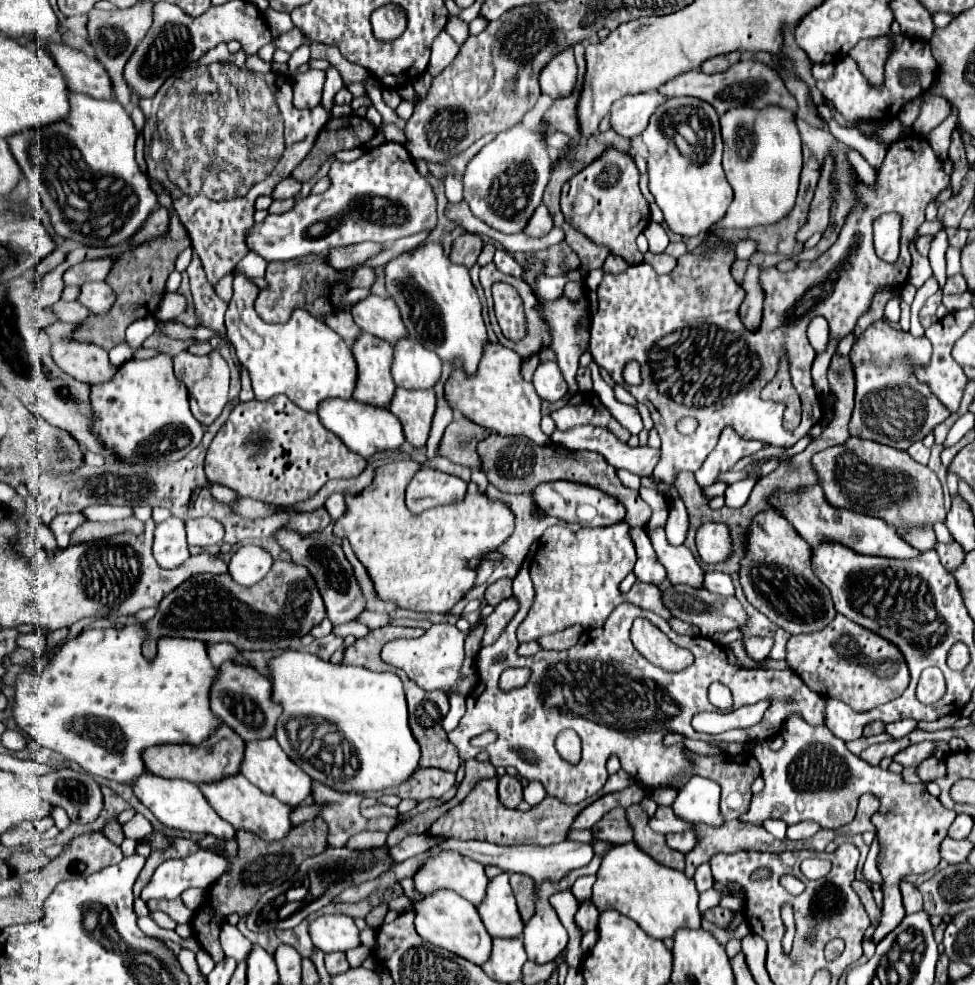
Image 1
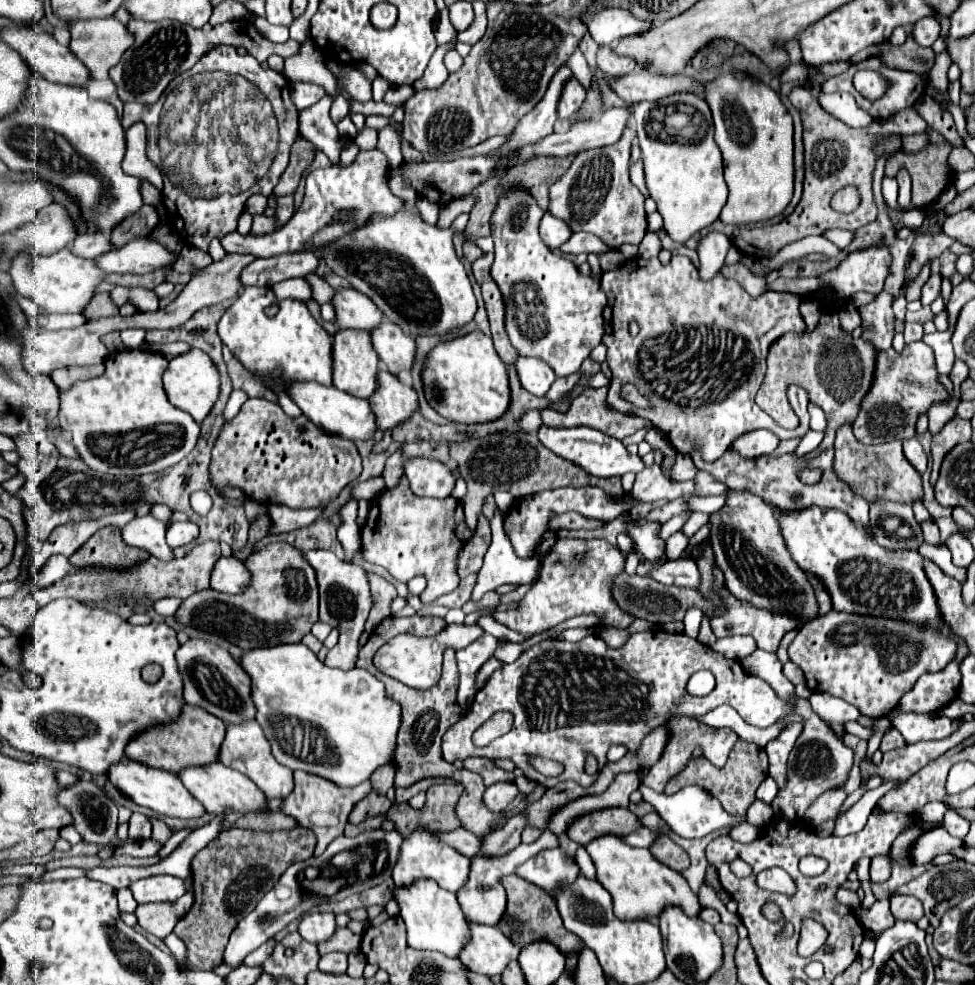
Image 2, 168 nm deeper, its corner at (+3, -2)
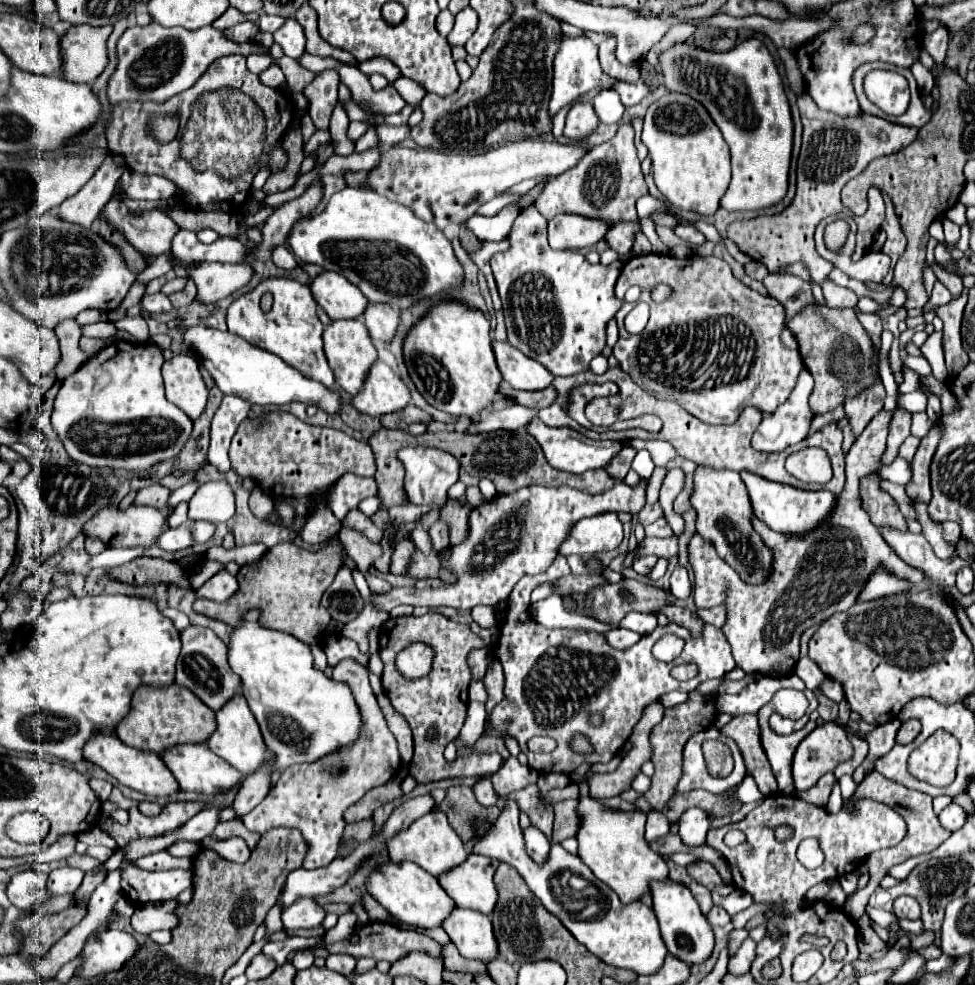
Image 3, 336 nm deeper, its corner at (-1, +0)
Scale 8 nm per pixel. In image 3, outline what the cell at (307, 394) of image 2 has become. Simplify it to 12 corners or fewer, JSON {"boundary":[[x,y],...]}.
{"boundary":[[199,324],[183,342],[223,394],[249,404],[341,400],[231,332]]}

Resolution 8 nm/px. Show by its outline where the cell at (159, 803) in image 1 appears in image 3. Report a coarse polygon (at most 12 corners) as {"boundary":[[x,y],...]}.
{"boundary":[[91,734],[83,758],[119,784],[169,796],[177,780],[159,754]]}

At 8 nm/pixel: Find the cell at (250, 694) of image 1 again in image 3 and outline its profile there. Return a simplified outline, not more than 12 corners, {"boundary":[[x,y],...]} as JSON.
{"boundary":[[189,624],[181,634],[175,680],[211,710],[241,680],[213,630]]}

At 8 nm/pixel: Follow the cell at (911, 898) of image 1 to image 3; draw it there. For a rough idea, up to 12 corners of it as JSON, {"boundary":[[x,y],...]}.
{"boundary":[[899,896],[893,912],[899,918],[917,920],[921,916],[917,900]]}

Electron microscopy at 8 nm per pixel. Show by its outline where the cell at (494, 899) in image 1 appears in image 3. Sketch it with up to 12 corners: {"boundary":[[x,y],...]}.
{"boundary":[[471,852],[437,880],[457,906],[491,914],[499,862]]}

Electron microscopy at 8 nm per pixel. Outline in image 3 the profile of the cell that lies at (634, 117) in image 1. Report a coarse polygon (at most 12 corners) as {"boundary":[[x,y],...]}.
{"boundary":[[539,138],[483,154],[383,146],[367,186],[450,240],[481,204],[583,154]]}

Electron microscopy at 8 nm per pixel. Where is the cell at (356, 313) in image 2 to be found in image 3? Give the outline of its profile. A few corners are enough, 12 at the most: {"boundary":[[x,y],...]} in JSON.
{"boundary":[[337,272],[319,274],[309,288],[331,320],[359,318],[361,290]]}

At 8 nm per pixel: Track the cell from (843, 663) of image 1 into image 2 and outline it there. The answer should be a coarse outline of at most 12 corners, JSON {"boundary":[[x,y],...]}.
{"boundary":[[831,610],[787,652],[811,692],[869,718],[897,706],[955,642]]}

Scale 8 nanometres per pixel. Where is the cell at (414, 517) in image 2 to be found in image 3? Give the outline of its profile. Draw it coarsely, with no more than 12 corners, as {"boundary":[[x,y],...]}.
{"boundary":[[413,542],[397,544],[391,572],[407,572]]}

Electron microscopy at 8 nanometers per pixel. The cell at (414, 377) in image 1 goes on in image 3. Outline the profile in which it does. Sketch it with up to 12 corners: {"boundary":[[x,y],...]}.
{"boundary":[[369,302],[363,322],[377,346],[389,342],[399,310]]}

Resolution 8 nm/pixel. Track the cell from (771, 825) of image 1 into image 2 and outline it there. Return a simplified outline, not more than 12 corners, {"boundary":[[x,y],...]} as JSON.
{"boundary":[[647,786],[653,804],[671,830],[703,838],[747,822],[731,816],[701,786],[667,796]]}

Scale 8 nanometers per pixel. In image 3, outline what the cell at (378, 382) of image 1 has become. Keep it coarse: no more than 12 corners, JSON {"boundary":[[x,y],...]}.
{"boundary":[[361,318],[323,330],[335,384],[357,394],[377,350]]}

